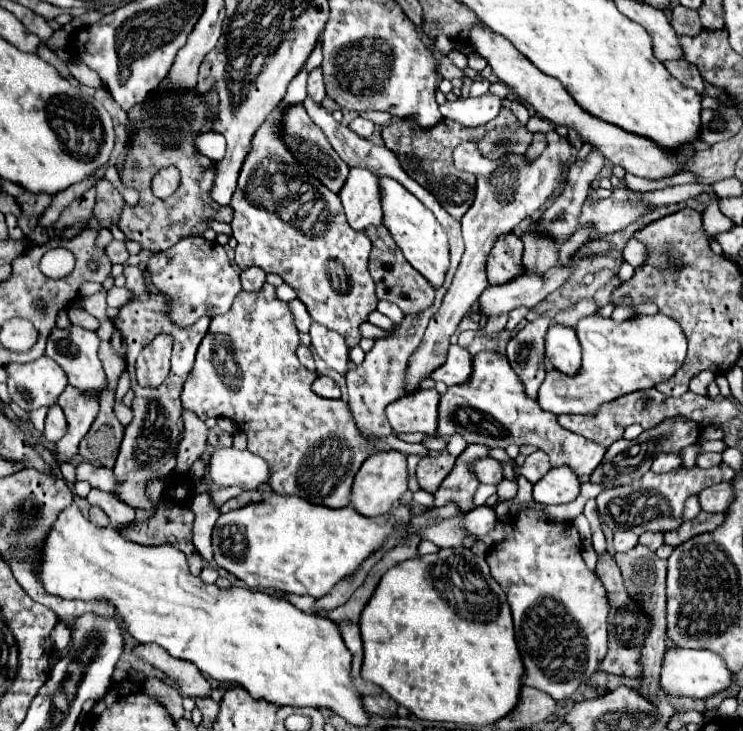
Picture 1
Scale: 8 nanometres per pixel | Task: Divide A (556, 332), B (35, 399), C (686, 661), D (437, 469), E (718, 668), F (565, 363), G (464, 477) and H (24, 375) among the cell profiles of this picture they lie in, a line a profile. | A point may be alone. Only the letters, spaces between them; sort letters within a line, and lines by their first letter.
A F
B H
C E
D
G

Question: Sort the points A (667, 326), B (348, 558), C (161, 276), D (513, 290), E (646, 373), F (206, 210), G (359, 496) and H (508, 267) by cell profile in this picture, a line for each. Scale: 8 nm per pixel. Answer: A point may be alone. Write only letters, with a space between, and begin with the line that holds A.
A E
B
C
D
F
G
H

